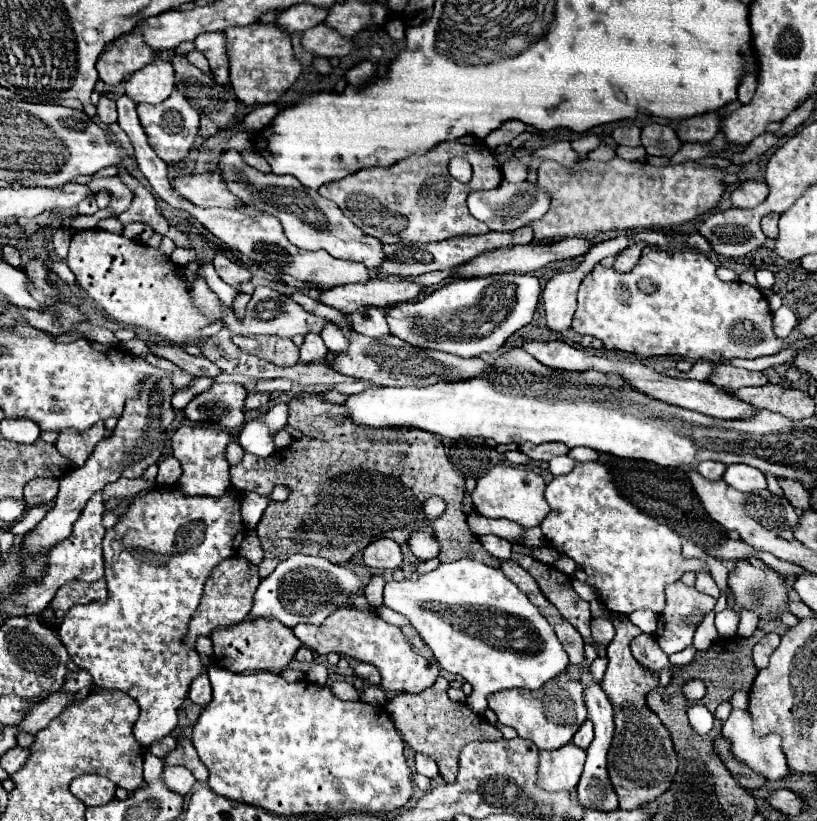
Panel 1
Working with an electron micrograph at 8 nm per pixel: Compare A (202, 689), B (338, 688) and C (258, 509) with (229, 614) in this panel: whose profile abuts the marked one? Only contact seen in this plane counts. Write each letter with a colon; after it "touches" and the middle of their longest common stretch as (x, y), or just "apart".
A: apart
B: apart
C: apart

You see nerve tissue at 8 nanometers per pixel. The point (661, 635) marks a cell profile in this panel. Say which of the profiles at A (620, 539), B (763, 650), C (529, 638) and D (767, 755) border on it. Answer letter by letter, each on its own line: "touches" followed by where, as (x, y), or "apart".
A: touches (664, 593)
B: apart
C: apart
D: apart

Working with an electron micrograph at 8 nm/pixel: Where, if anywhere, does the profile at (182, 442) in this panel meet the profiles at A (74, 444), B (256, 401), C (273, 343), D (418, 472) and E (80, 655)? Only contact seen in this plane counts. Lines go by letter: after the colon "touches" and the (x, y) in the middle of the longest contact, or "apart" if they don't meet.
A: apart
B: apart
C: apart
D: touches (229, 475)
E: touches (201, 495)

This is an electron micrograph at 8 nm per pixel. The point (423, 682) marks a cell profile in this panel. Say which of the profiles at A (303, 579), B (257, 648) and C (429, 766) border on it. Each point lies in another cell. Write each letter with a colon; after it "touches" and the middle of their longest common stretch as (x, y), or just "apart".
A: touches (323, 620)
B: touches (296, 636)
C: apart

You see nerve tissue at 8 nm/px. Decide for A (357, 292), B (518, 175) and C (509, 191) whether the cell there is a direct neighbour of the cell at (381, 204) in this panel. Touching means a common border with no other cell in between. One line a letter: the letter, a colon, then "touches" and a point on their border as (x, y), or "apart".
A: apart
B: touches (501, 170)
C: touches (477, 218)

